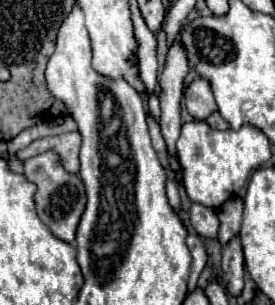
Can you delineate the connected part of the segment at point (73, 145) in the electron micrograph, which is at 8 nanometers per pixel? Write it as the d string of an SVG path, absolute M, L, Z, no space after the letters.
M69 132L69 134L61 134L61 136L45 136L45 138L39 138L39 140L33 140L27 148L19 150L17 152L17 158L19 160L27 160L31 156L37 156L45 150L55 150L61 160L63 160L63 166L77 174L79 172L79 150L81 150L81 134L77 132Z

